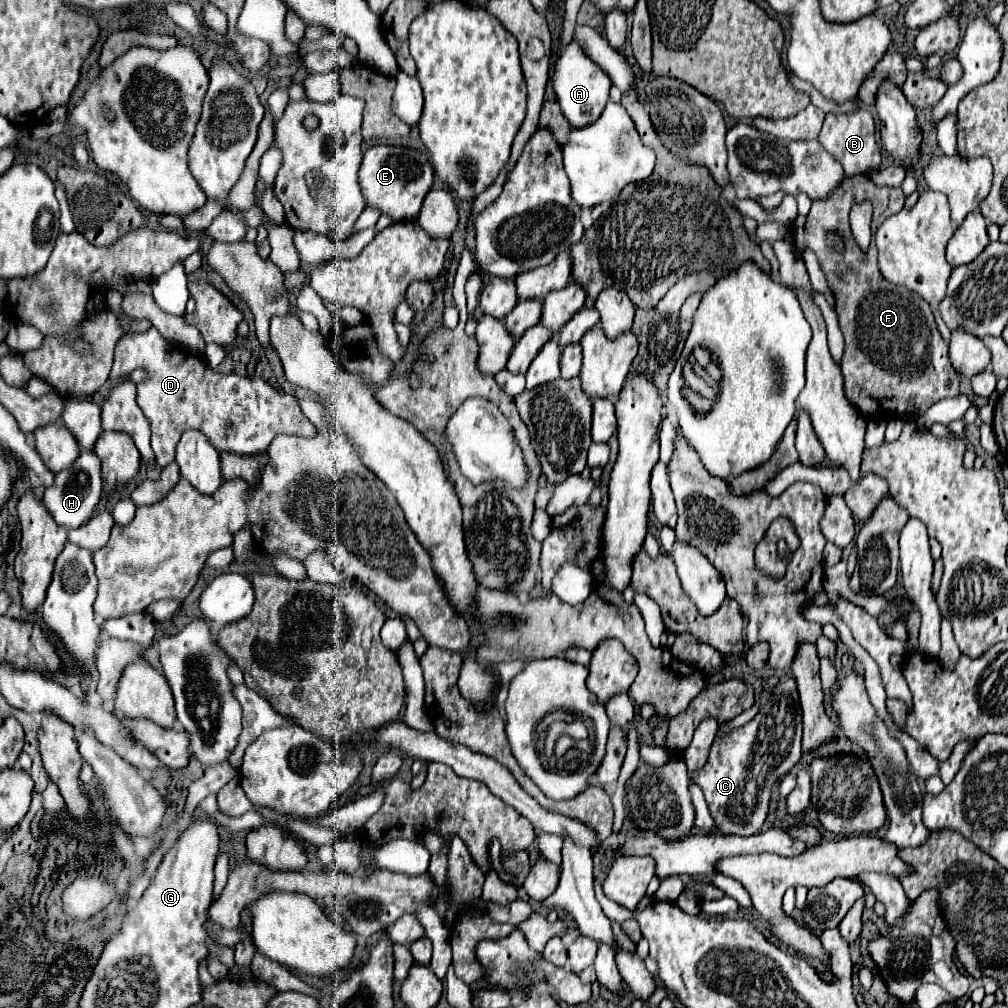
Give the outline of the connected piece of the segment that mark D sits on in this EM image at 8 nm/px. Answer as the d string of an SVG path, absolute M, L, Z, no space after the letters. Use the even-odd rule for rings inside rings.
M156 327L146 333L124 335L116 343L110 381L124 379L141 367L148 369L150 381L140 383L138 405L150 421L152 449L160 467L174 461L176 443L188 429L204 433L214 449L236 455L262 455L278 433L300 437L316 435L316 427L304 417L296 397L278 393L264 379L214 373L202 355L174 347L158 333Z

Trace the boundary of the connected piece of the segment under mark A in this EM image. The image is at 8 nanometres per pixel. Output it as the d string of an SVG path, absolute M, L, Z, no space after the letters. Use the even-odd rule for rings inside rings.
M572 39L568 45L556 43L556 61L554 61L554 73L552 73L552 89L556 93L556 101L568 119L572 127L586 127L594 123L606 101L608 101L608 91L612 87L612 81L606 71L602 71L600 65L596 65L584 51L584 47Z

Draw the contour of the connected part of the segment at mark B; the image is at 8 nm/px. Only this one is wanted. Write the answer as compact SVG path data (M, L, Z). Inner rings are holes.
M856 109L852 113L828 113L818 135L818 141L834 159L840 161L846 177L868 175L870 171L880 169L882 165L882 153L874 133L874 119L866 109Z

